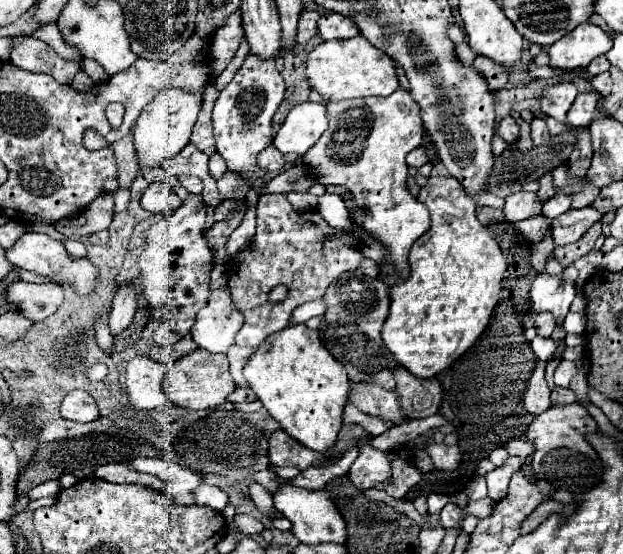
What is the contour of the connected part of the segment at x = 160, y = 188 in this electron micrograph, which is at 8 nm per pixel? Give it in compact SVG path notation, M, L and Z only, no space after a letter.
M153 182L149 188L143 192L141 206L149 212L175 212L181 206L181 198L169 190L163 182Z

